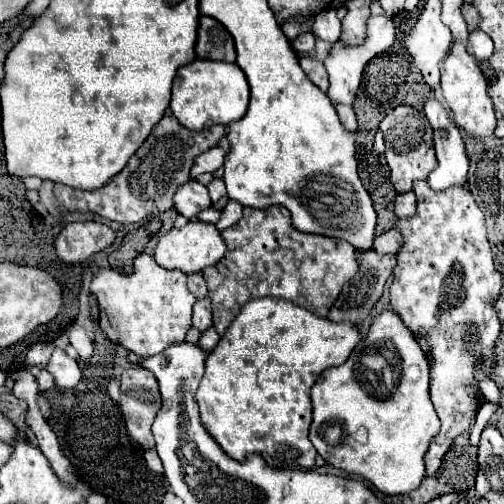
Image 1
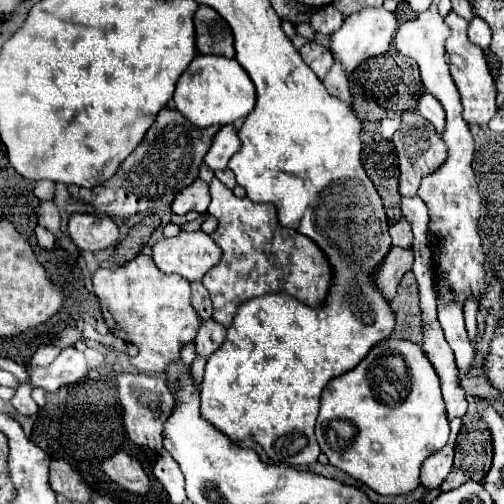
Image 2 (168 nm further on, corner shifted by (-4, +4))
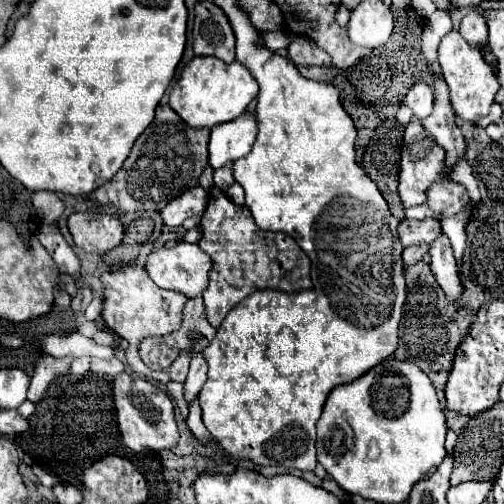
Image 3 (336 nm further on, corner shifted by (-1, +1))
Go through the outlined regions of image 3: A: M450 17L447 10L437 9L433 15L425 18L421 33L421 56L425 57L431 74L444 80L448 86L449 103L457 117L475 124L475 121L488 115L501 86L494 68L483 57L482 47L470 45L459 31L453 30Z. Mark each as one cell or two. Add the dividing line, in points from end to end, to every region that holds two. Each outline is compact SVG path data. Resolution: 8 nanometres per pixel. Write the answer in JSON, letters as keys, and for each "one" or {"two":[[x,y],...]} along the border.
{"A":{"two":[[453,30],[441,39],[436,51],[442,78]]}}

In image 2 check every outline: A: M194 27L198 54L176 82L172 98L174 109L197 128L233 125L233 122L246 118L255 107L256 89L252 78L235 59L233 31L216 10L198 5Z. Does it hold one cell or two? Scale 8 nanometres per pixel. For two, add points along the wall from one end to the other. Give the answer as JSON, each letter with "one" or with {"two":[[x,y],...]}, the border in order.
{"A":{"two":[[198,54],[216,54],[234,59]]}}

